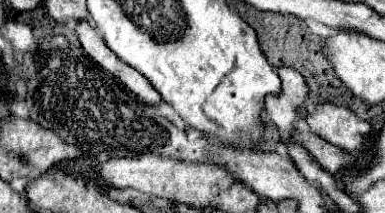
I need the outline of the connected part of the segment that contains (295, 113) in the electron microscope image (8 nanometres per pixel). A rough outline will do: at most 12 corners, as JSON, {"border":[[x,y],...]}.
{"border":[[277,69],[281,93],[265,111],[287,139],[305,117],[307,85],[299,71]]}

